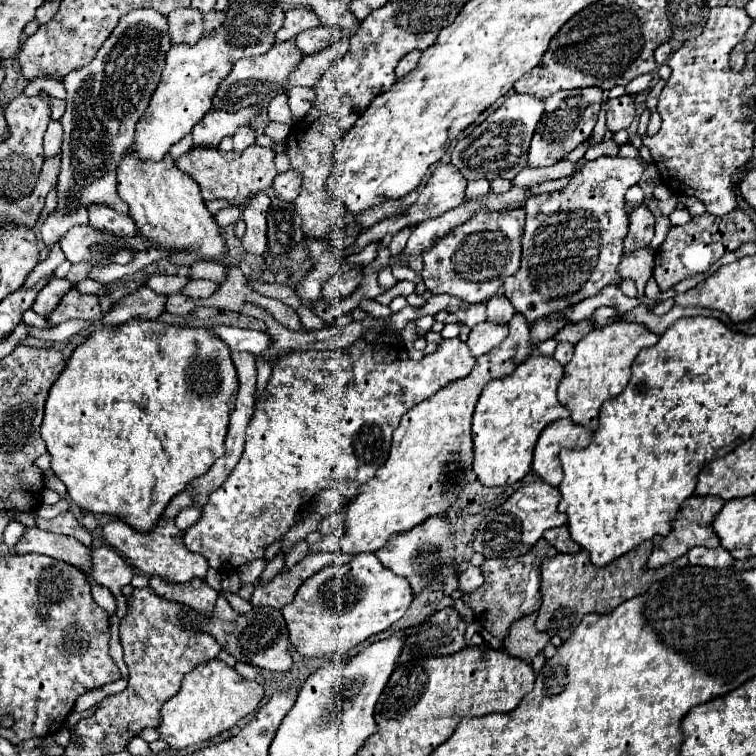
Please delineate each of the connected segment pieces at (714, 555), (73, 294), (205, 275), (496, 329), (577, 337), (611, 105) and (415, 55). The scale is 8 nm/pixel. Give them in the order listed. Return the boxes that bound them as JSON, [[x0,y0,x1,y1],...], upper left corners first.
[[687,547,733,567],[47,287,103,327],[191,261,227,283],[467,321,509,357],[553,321,593,345],[607,95,635,133],[395,51,421,79]]

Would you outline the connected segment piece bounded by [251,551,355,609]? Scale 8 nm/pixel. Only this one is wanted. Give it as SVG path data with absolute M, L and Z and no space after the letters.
M309 553L305 559L301 559L295 567L291 567L285 573L279 573L275 579L263 585L255 585L255 593L251 599L253 607L267 605L273 609L283 609L289 601L293 601L297 589L303 585L305 579L309 579L313 573L321 571L327 565L343 565L349 563L355 555L343 555L343 553Z

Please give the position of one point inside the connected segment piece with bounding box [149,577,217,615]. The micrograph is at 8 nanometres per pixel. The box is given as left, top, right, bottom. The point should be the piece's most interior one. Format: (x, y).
(199, 595)

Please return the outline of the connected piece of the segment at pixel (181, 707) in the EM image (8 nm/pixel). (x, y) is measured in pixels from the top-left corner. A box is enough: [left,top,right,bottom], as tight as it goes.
[159,659,265,749]

